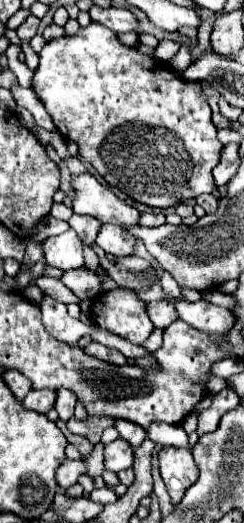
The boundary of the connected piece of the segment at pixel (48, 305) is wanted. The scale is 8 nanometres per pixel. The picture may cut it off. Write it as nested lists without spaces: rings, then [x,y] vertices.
[[[44,297],[40,309],[42,309],[42,323],[48,329],[48,333],[70,347],[78,347],[78,339],[90,333],[90,325],[84,325],[82,321],[70,317],[66,305],[58,303],[52,297]]]

